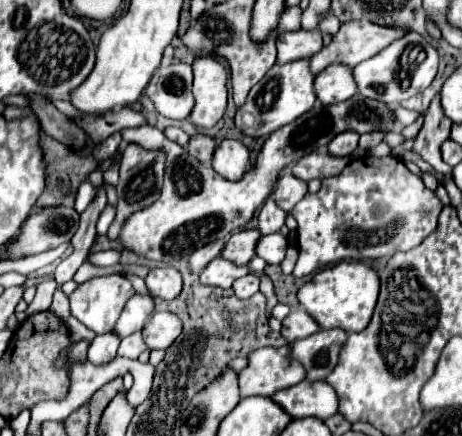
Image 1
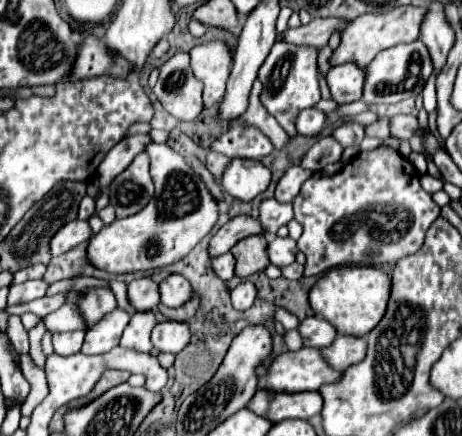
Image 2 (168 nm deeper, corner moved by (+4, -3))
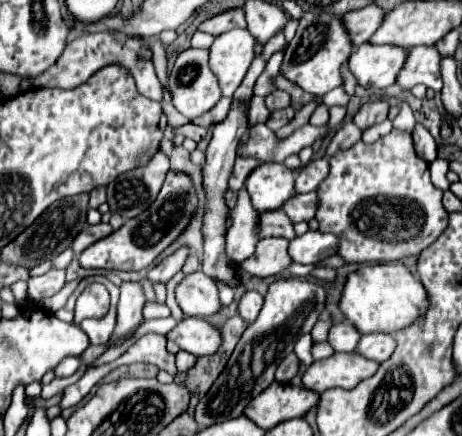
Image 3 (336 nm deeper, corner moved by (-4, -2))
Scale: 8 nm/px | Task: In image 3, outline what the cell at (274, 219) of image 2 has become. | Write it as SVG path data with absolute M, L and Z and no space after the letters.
M308 192L308 194L298 194L294 196L286 206L284 212L288 214L290 220L294 222L302 222L302 220L312 220L318 208L318 194L316 192Z

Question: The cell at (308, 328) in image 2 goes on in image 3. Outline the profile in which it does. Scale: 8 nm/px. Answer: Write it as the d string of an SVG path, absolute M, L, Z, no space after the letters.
M348 320L334 324L328 334L328 342L336 352L354 352L358 340L360 340L360 332Z

